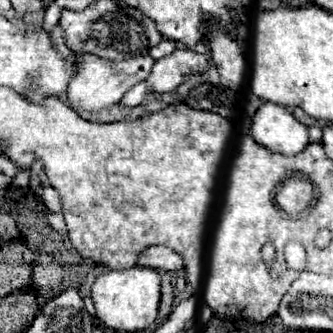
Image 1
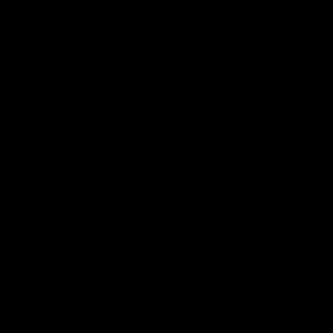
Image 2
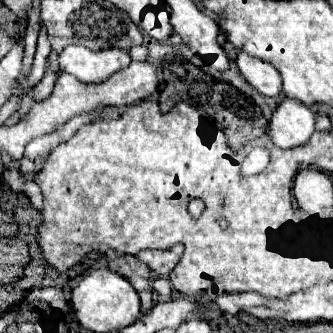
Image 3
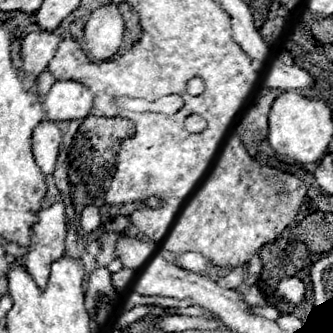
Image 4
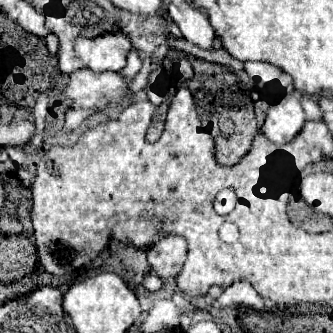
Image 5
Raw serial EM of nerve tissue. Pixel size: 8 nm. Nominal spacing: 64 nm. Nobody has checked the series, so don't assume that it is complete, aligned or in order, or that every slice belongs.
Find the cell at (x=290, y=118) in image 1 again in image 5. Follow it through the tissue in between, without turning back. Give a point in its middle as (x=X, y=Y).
(x=286, y=119)

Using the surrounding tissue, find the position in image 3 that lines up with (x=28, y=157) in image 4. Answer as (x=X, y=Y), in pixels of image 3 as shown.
(x=266, y=56)

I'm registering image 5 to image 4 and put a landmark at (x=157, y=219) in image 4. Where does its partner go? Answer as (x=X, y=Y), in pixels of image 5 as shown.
(x=141, y=122)

